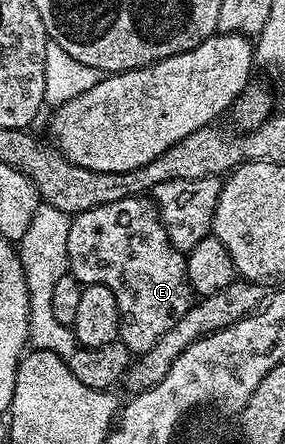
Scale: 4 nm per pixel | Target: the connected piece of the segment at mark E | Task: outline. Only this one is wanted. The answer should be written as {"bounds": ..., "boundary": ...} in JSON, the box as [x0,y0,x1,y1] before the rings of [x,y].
{"bounds":[66,195,194,354],"boundary":[[[147,195],[122,198],[118,202],[106,202],[106,206],[94,206],[94,210],[75,213],[71,217],[70,238],[66,238],[68,270],[78,278],[81,286],[101,284],[114,290],[120,311],[119,339],[133,354],[150,350],[182,314],[194,303],[192,283],[188,280],[188,261],[185,253],[173,246],[160,220],[160,210]]]}

